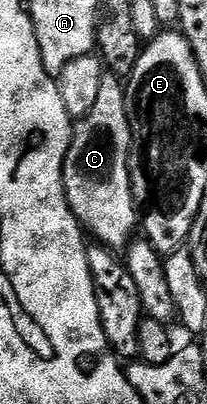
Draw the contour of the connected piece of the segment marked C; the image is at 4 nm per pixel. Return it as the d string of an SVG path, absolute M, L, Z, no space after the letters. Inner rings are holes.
M113 75L103 76L92 109L73 124L62 178L66 198L79 225L91 238L94 236L97 244L115 251L125 250L135 240L134 232L140 229L140 210L133 199L131 179L134 139L136 133L123 82Z

